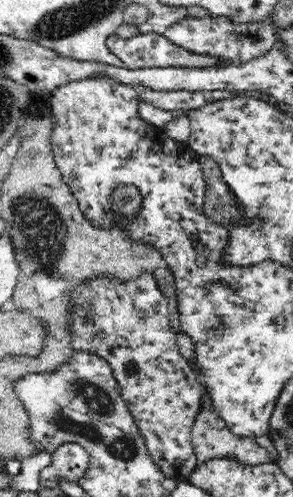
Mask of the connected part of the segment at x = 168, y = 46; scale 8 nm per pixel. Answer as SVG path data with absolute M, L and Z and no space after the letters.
M149 32L146 34L138 33L131 39L119 39L113 35L108 39L108 46L112 48L113 53L119 56L121 61L124 61L125 67L129 69L139 67L182 67L182 68L195 68L207 69L223 66L238 65L243 63L240 59L232 59L227 55L209 55L208 53L193 53L175 45L170 39L167 39L164 34L157 34Z

